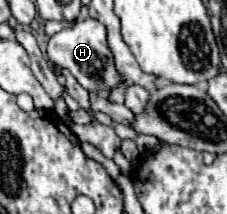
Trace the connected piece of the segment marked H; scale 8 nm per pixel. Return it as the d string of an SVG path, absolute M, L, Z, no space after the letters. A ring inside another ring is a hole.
M85 19L85 21L77 21L71 27L61 29L59 33L55 33L49 39L47 45L47 55L53 61L53 65L57 67L65 67L73 73L73 77L91 93L109 93L119 81L119 73L115 71L115 63L113 63L113 55L107 47L107 29L103 23L99 23L97 19Z

